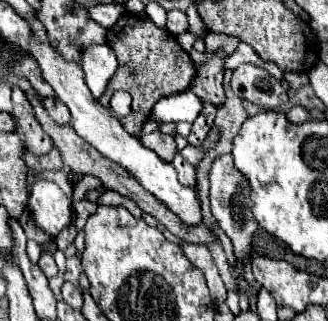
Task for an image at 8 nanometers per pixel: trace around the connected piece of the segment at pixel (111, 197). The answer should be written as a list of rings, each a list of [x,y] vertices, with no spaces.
[[[106,190],[106,192],[102,192],[102,196],[98,198],[98,204],[104,204],[104,206],[124,206],[134,218],[140,218],[140,216],[142,216],[142,210],[136,206],[134,200],[122,196],[122,194],[114,192],[114,190]]]

